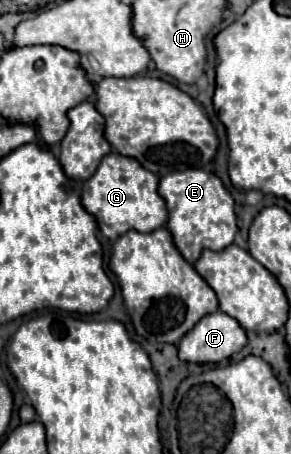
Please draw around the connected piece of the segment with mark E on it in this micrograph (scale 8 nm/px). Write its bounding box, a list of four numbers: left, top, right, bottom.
[160,169,238,263]

